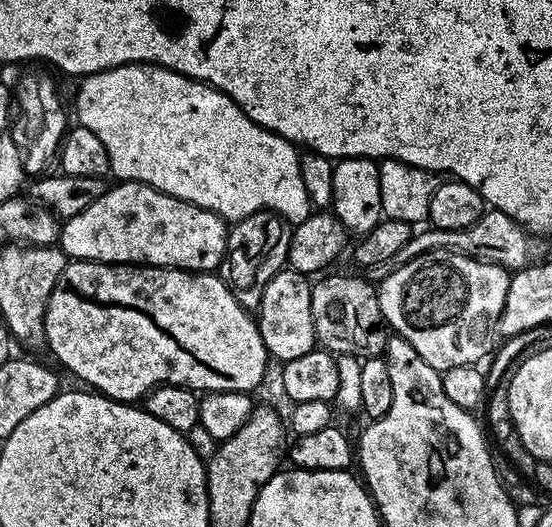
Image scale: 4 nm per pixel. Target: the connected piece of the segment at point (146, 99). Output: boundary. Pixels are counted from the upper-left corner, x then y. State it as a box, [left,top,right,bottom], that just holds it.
[74,63,312,225]

